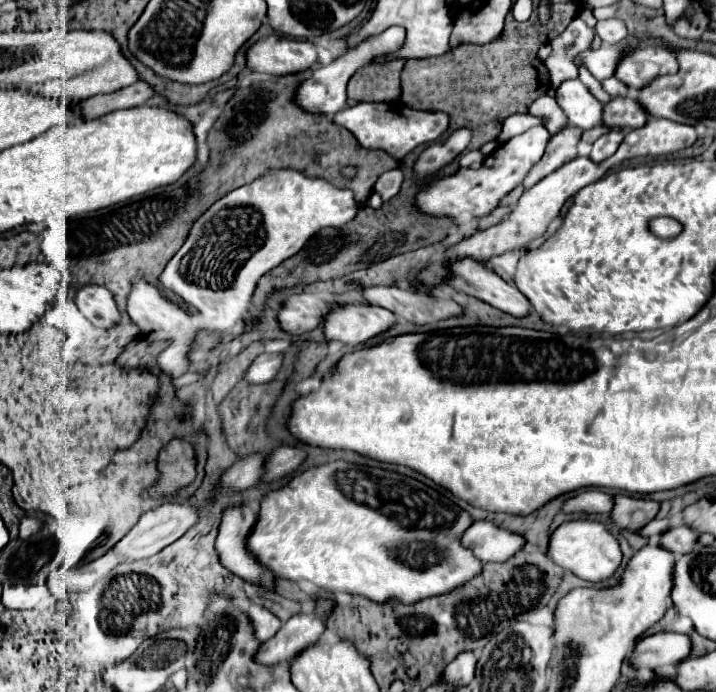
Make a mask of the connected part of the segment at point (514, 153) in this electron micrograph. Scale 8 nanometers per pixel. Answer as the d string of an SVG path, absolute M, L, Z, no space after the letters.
M533 127L533 129L525 131L525 133L509 139L507 143L499 145L483 161L481 169L463 169L461 167L455 175L433 179L425 187L421 187L421 191L415 197L415 203L417 203L419 211L429 213L429 215L447 215L451 219L459 217L463 211L471 213L473 217L487 215L493 207L499 205L499 201L513 187L517 187L523 181L523 177L533 167L533 163L537 163L543 157L549 139L551 139L551 135L549 135L549 131L545 127Z

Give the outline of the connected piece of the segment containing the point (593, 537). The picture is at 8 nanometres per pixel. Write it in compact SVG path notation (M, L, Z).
M585 519L563 523L551 535L549 555L559 567L575 573L579 579L585 579L589 583L607 581L619 569L621 559L623 559L617 539L605 529L605 525L599 521L585 521Z

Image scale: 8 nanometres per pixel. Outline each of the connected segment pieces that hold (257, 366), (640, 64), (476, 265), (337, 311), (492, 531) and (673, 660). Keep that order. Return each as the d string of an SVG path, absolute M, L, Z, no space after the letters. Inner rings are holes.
M263 353L263 355L253 359L253 363L245 371L243 379L247 383L267 383L277 375L279 367L281 367L281 355L279 353L271 353L271 355Z
M637 47L621 65L617 65L615 77L627 87L641 91L645 83L651 83L655 77L677 73L677 59L669 49L661 47Z
M457 259L451 263L451 279L445 283L457 291L477 297L509 315L523 317L529 313L527 297L503 281L495 271L487 269L485 263L477 259Z
M359 303L333 307L323 319L323 329L327 339L339 339L345 345L359 345L375 337L377 333L388 330L394 323L395 317L392 312L382 307Z
M475 521L473 527L465 531L463 543L465 547L473 549L479 559L495 563L509 561L513 555L527 547L527 539L523 535L499 529L489 521Z
M653 633L635 643L631 653L631 667L671 671L681 659L689 657L691 641L681 633Z

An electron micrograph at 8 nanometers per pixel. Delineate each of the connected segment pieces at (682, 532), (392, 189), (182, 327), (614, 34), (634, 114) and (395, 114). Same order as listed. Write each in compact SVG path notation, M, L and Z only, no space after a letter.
M679 525L679 527L673 527L669 533L663 535L661 539L661 545L669 551L673 551L675 555L685 555L689 551L693 551L693 547L697 545L699 541L699 535L687 527L687 525Z
M391 169L387 173L383 173L377 183L375 183L375 191L381 195L383 201L389 201L391 197L395 197L401 189L401 183L403 183L404 174L401 173L401 169Z
M279 169L269 171L261 179L255 179L249 185L243 185L219 201L215 201L191 227L183 247L171 257L171 261L165 265L163 273L159 275L159 285L163 289L171 289L177 293L183 303L189 307L195 307L197 313L189 313L181 303L175 303L167 299L161 289L141 277L133 279L131 293L127 299L127 313L131 321L139 327L141 335L149 341L179 341L185 339L185 347L189 341L193 341L195 333L201 329L209 331L227 331L235 323L239 323L251 307L253 293L257 287L257 281L273 267L277 267L281 261L295 255L313 233L317 233L321 227L341 227L341 223L349 223L361 207L367 203L357 201L355 193L350 189L339 189L323 179L309 179L293 169Z
M603 19L597 23L597 33L603 41L607 43L617 43L621 41L625 35L627 35L627 27L625 27L625 21L623 19Z
M615 97L605 105L603 121L608 128L636 129L647 123L649 117L649 111L645 111L637 99Z
M357 103L333 119L337 125L351 129L357 141L367 149L383 149L401 162L417 145L441 139L449 132L449 115L440 111L423 111L395 103Z

